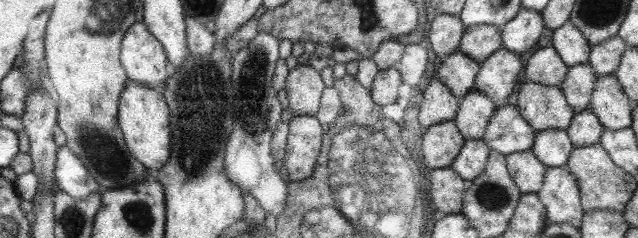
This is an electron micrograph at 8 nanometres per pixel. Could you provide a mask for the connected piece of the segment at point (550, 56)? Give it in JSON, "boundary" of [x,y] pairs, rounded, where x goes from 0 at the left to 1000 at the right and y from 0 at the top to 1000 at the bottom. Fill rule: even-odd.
{"boundary":[[[867,193],[843,206],[845,214],[826,231],[829,248],[821,307],[823,332],[845,357],[878,366],[887,332],[892,282]]]}

